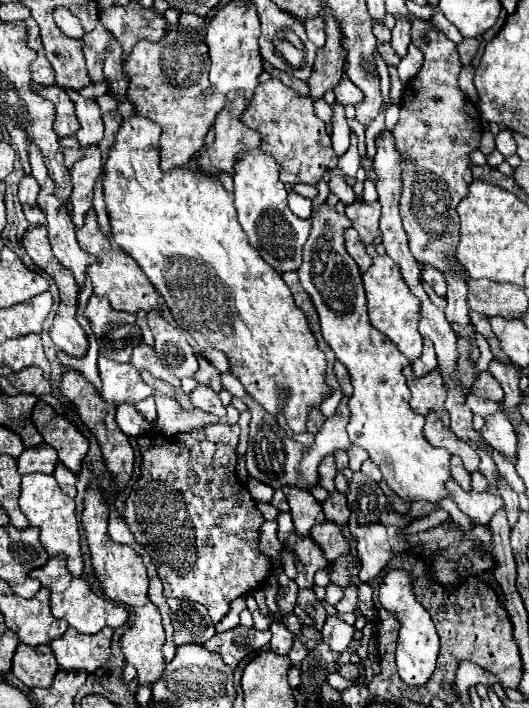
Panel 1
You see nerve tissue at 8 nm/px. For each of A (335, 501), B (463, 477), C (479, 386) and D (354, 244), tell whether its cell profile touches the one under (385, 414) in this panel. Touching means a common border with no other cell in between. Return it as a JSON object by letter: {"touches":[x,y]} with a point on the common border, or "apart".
{"A":"apart","B":{"touches":[449,466]},"C":"apart","D":{"touches":[348,252]}}

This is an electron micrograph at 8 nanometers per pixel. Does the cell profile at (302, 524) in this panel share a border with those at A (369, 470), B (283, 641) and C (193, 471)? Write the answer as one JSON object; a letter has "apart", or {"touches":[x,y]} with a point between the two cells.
{"A":"apart","B":"apart","C":"apart"}

